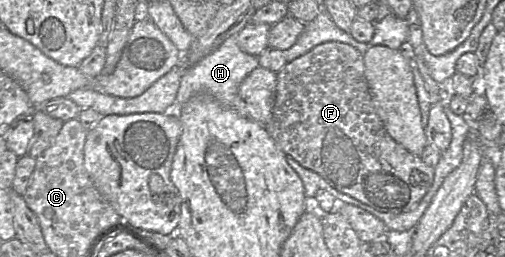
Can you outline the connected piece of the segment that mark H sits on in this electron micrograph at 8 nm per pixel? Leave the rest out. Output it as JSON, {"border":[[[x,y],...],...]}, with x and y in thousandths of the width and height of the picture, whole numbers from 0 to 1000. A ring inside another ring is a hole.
{"border":[[[461,136],[448,152],[426,198],[380,257],[364,261],[366,237],[362,214],[358,214],[358,241],[307,315],[277,374],[240,381],[184,350],[154,346],[141,358],[133,381],[160,424],[180,420],[202,451],[267,440],[323,444],[345,416],[358,420],[388,370],[410,370],[430,393],[440,420],[469,436],[473,335],[503,268],[513,261],[511,222],[481,202],[471,179],[469,136]]]}

